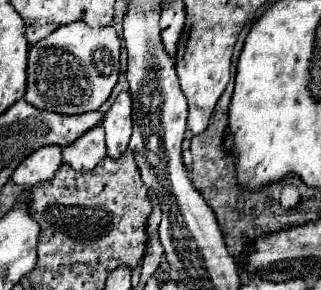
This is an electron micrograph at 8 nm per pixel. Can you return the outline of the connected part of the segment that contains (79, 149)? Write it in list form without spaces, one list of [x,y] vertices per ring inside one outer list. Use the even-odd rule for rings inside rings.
[[[96,125],[88,129],[76,143],[70,143],[62,149],[64,163],[72,165],[76,171],[90,171],[96,167],[102,157],[106,155],[106,143],[104,143],[104,127]]]

